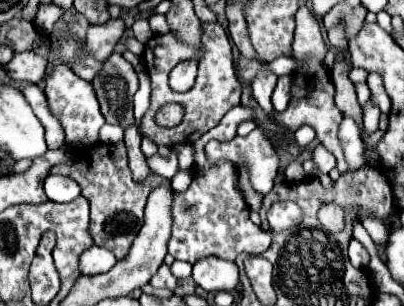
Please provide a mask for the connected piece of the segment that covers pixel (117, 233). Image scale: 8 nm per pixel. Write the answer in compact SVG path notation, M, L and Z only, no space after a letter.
M122 141L114 145L98 143L92 147L84 147L84 153L79 155L74 157L74 161L54 165L50 171L68 175L82 187L82 195L90 201L90 233L94 237L94 243L112 251L116 259L124 259L130 251L134 237L138 235L138 229L144 223L144 205L148 193L166 179L162 179L160 175L152 175L144 183L134 183L128 169L126 147Z

